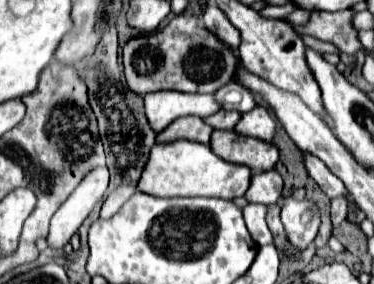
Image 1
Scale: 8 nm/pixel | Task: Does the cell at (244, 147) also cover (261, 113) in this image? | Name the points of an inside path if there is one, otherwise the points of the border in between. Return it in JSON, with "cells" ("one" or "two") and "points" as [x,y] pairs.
{"cells":"two","points":[[234,131],[245,137],[254,137],[255,139],[271,143]]}

